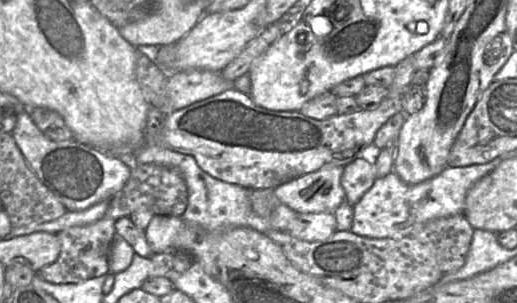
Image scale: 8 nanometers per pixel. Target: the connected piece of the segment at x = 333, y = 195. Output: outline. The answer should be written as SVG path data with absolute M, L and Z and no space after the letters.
M327 164L317 171L287 181L274 189L280 203L296 213L334 213L345 200L341 185L344 167Z

